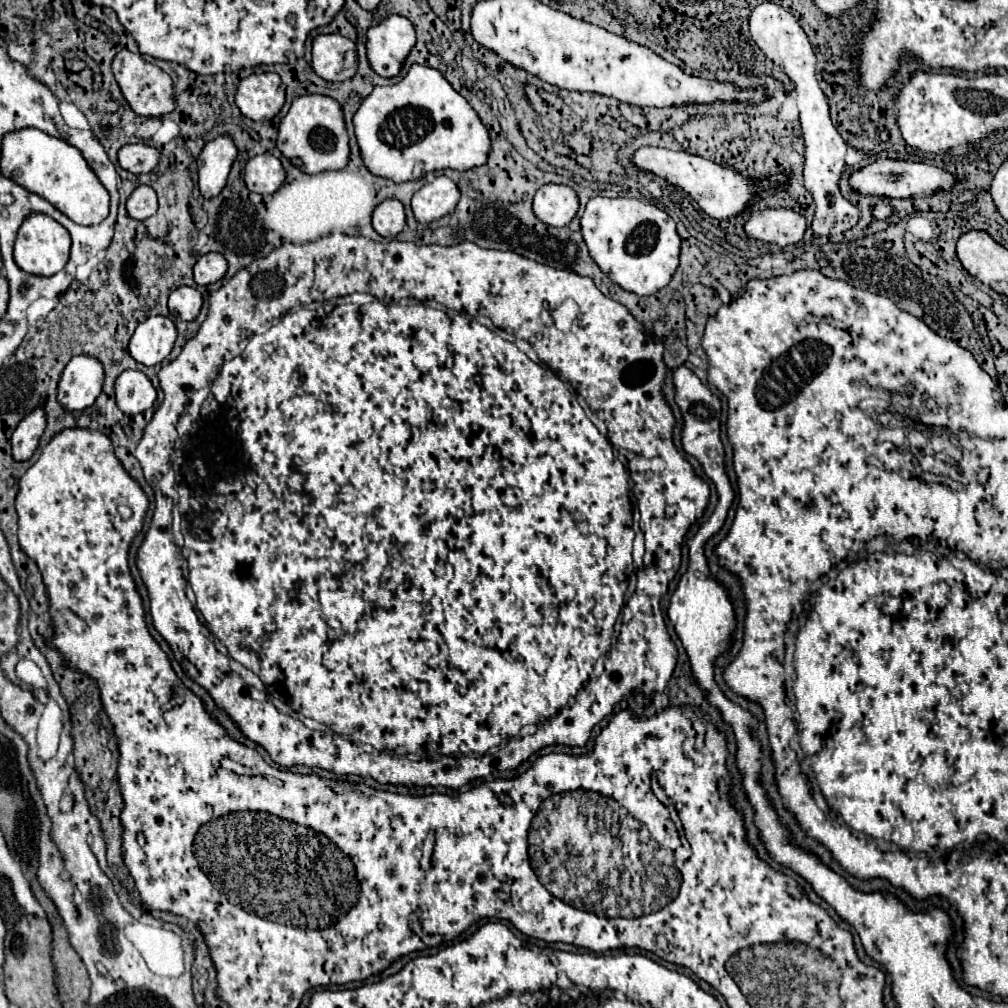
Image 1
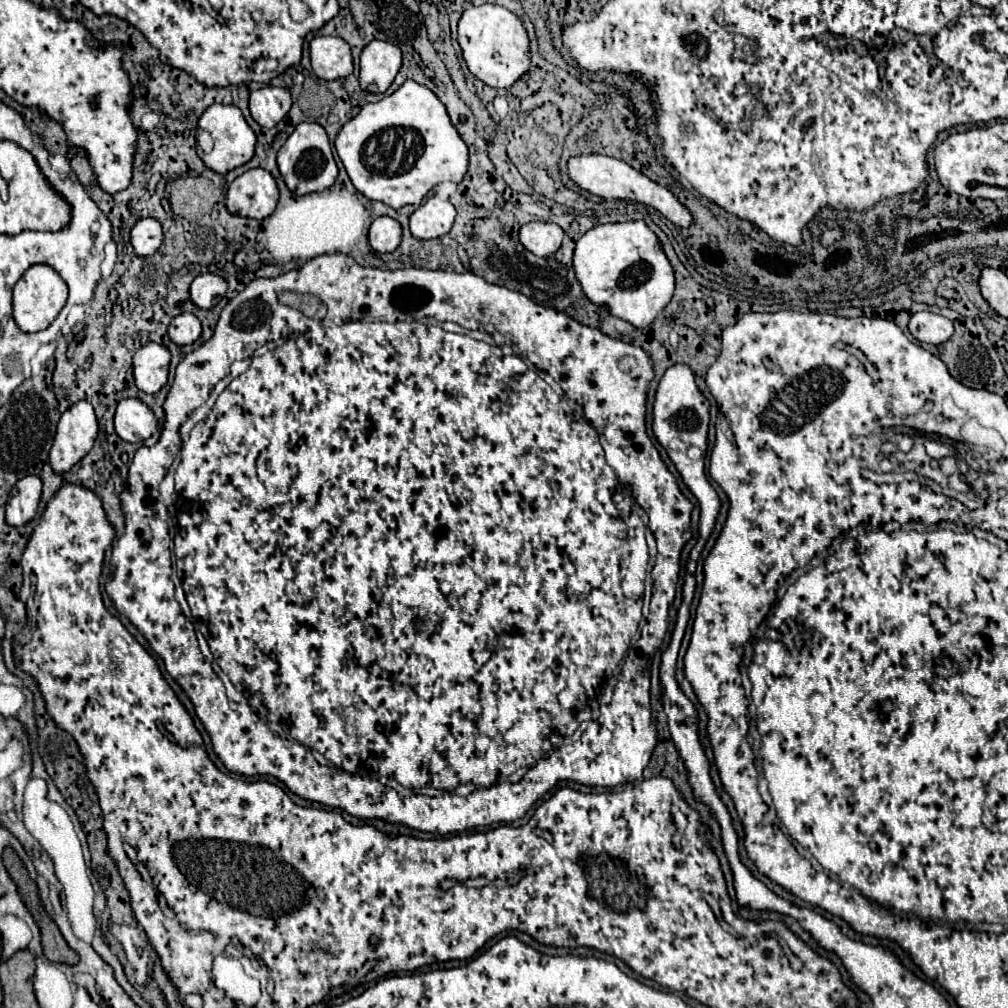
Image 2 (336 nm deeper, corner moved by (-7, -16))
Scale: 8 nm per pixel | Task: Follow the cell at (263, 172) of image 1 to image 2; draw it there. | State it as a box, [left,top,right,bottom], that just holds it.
[227,168,279,218]

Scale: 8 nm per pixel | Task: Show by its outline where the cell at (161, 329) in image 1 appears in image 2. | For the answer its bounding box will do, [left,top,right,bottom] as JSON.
[133,342,171,394]

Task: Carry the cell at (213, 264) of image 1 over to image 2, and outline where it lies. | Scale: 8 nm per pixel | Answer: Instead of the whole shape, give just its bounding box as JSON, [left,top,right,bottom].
[191,274,227,308]

